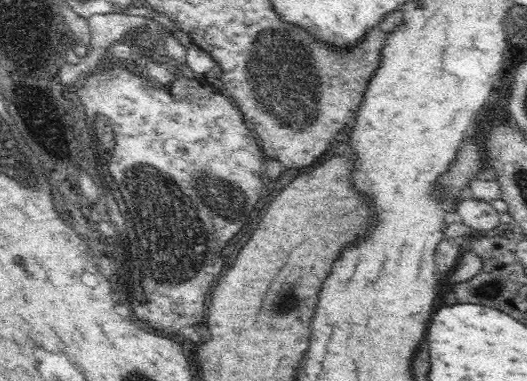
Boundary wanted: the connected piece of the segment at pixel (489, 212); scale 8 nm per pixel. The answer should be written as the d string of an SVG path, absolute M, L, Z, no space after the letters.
M463 197L453 207L454 218L475 229L479 234L493 231L500 221L497 212L487 201L477 200L473 197Z

